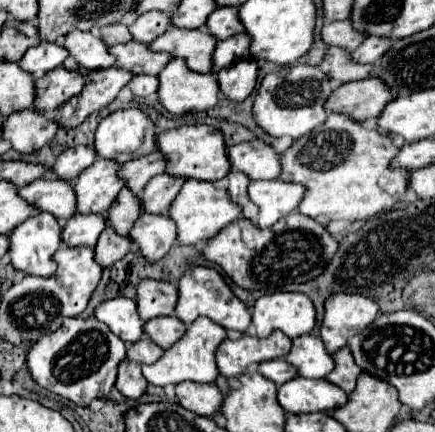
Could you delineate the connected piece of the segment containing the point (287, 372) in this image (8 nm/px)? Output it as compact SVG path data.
M274 358L274 360L268 360L268 362L258 364L258 372L264 378L272 380L274 384L278 384L278 386L282 386L284 382L296 378L296 370L290 364L286 364L282 358Z

